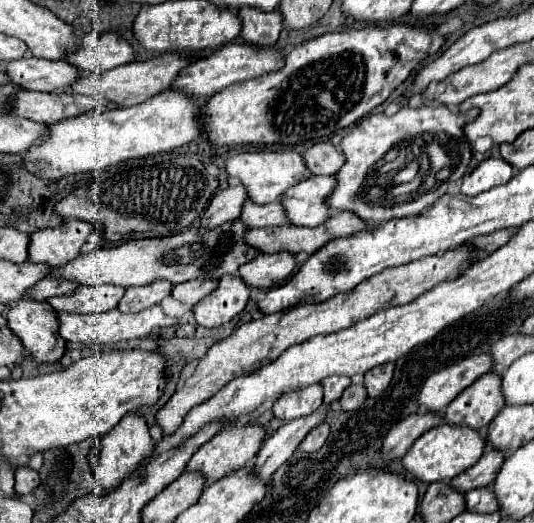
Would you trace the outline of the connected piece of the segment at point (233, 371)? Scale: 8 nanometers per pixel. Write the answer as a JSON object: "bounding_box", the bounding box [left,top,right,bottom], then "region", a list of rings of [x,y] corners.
{"bounding_box":[156,245,474,435],"region":[[[466,245],[446,251],[444,255],[432,255],[402,267],[390,267],[374,279],[366,279],[366,283],[360,283],[354,291],[346,295],[334,295],[334,299],[328,299],[326,303],[302,303],[292,307],[290,311],[280,311],[272,315],[264,315],[262,319],[248,321],[240,325],[230,337],[218,341],[210,351],[206,353],[204,359],[200,359],[194,375],[184,381],[184,385],[170,397],[170,401],[156,413],[156,423],[160,425],[164,435],[172,435],[180,425],[182,419],[186,417],[186,411],[196,407],[198,403],[204,403],[206,399],[214,397],[230,379],[236,379],[238,375],[246,375],[256,371],[262,365],[272,363],[278,359],[288,347],[296,343],[304,343],[314,335],[330,335],[342,329],[352,327],[354,323],[374,315],[380,309],[396,307],[396,305],[406,305],[414,301],[418,295],[424,291],[432,289],[434,285],[442,283],[444,279],[454,279],[460,273],[464,273],[470,267],[474,251],[468,249]]]}

